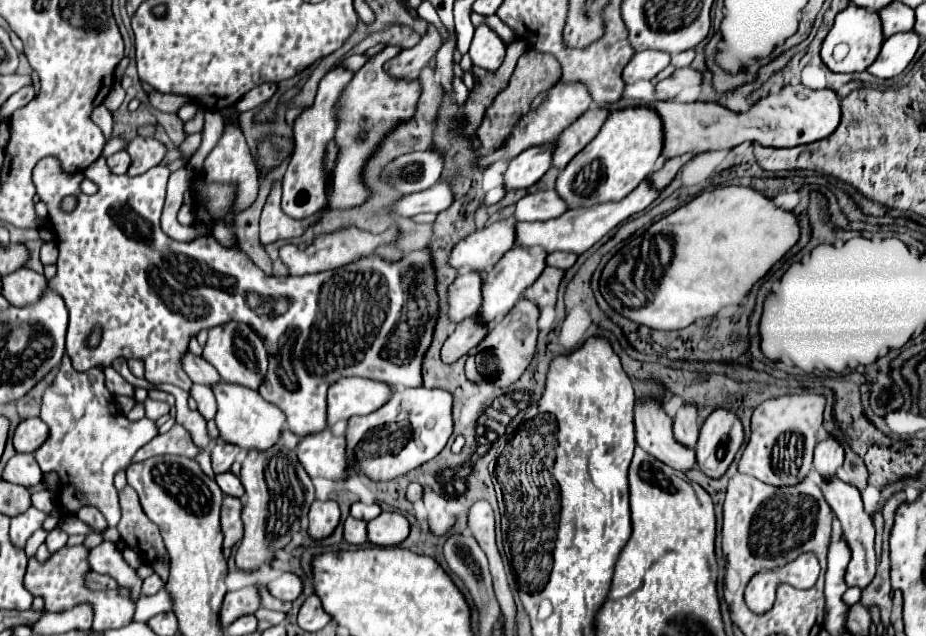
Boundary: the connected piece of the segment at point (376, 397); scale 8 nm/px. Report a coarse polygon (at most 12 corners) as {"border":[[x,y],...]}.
{"border":[[343,377],[327,393],[327,427],[373,413],[389,385]]}

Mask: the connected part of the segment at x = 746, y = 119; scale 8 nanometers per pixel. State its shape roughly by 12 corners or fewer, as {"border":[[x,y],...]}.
{"border":[[787,85],[747,113],[719,103],[619,99],[651,107],[663,157],[745,141],[797,147],[841,119],[831,89]]}

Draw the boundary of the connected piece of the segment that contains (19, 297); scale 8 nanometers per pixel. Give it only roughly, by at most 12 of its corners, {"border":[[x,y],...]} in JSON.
{"border":[[27,267],[1,277],[1,295],[15,307],[37,303],[45,275]]}

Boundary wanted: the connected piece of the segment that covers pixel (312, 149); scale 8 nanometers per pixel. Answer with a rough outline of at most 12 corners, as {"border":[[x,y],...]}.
{"border":[[347,69],[319,81],[311,109],[293,125],[295,153],[281,209],[307,219],[327,203],[327,145]]}

